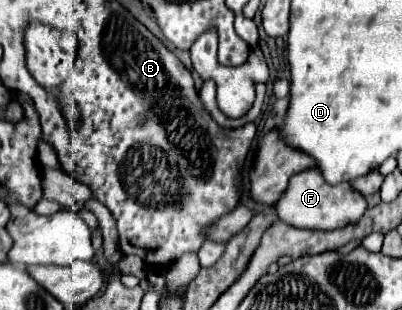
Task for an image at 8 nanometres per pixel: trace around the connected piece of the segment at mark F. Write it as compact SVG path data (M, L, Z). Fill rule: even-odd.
M316 167L294 175L290 179L286 195L274 205L278 219L282 219L284 223L300 229L320 229L320 231L332 231L356 223L364 215L366 207L368 207L366 199L360 193L356 193L350 187L350 183L340 183L332 187L324 181L322 173Z

